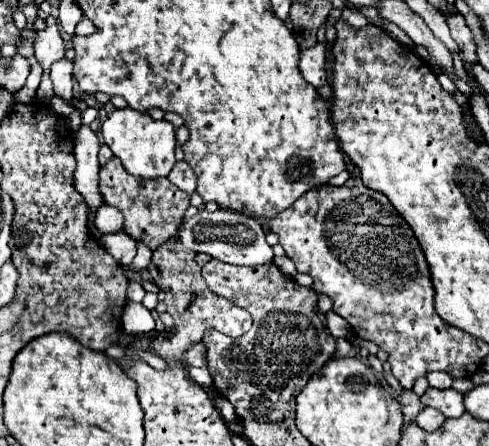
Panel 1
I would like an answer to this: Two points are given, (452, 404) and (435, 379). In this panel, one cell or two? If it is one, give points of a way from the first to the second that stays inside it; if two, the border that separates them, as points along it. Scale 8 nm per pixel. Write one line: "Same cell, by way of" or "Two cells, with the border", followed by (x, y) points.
Two cells, with the border (430, 387), (437, 387), (440, 389), (451, 388)

